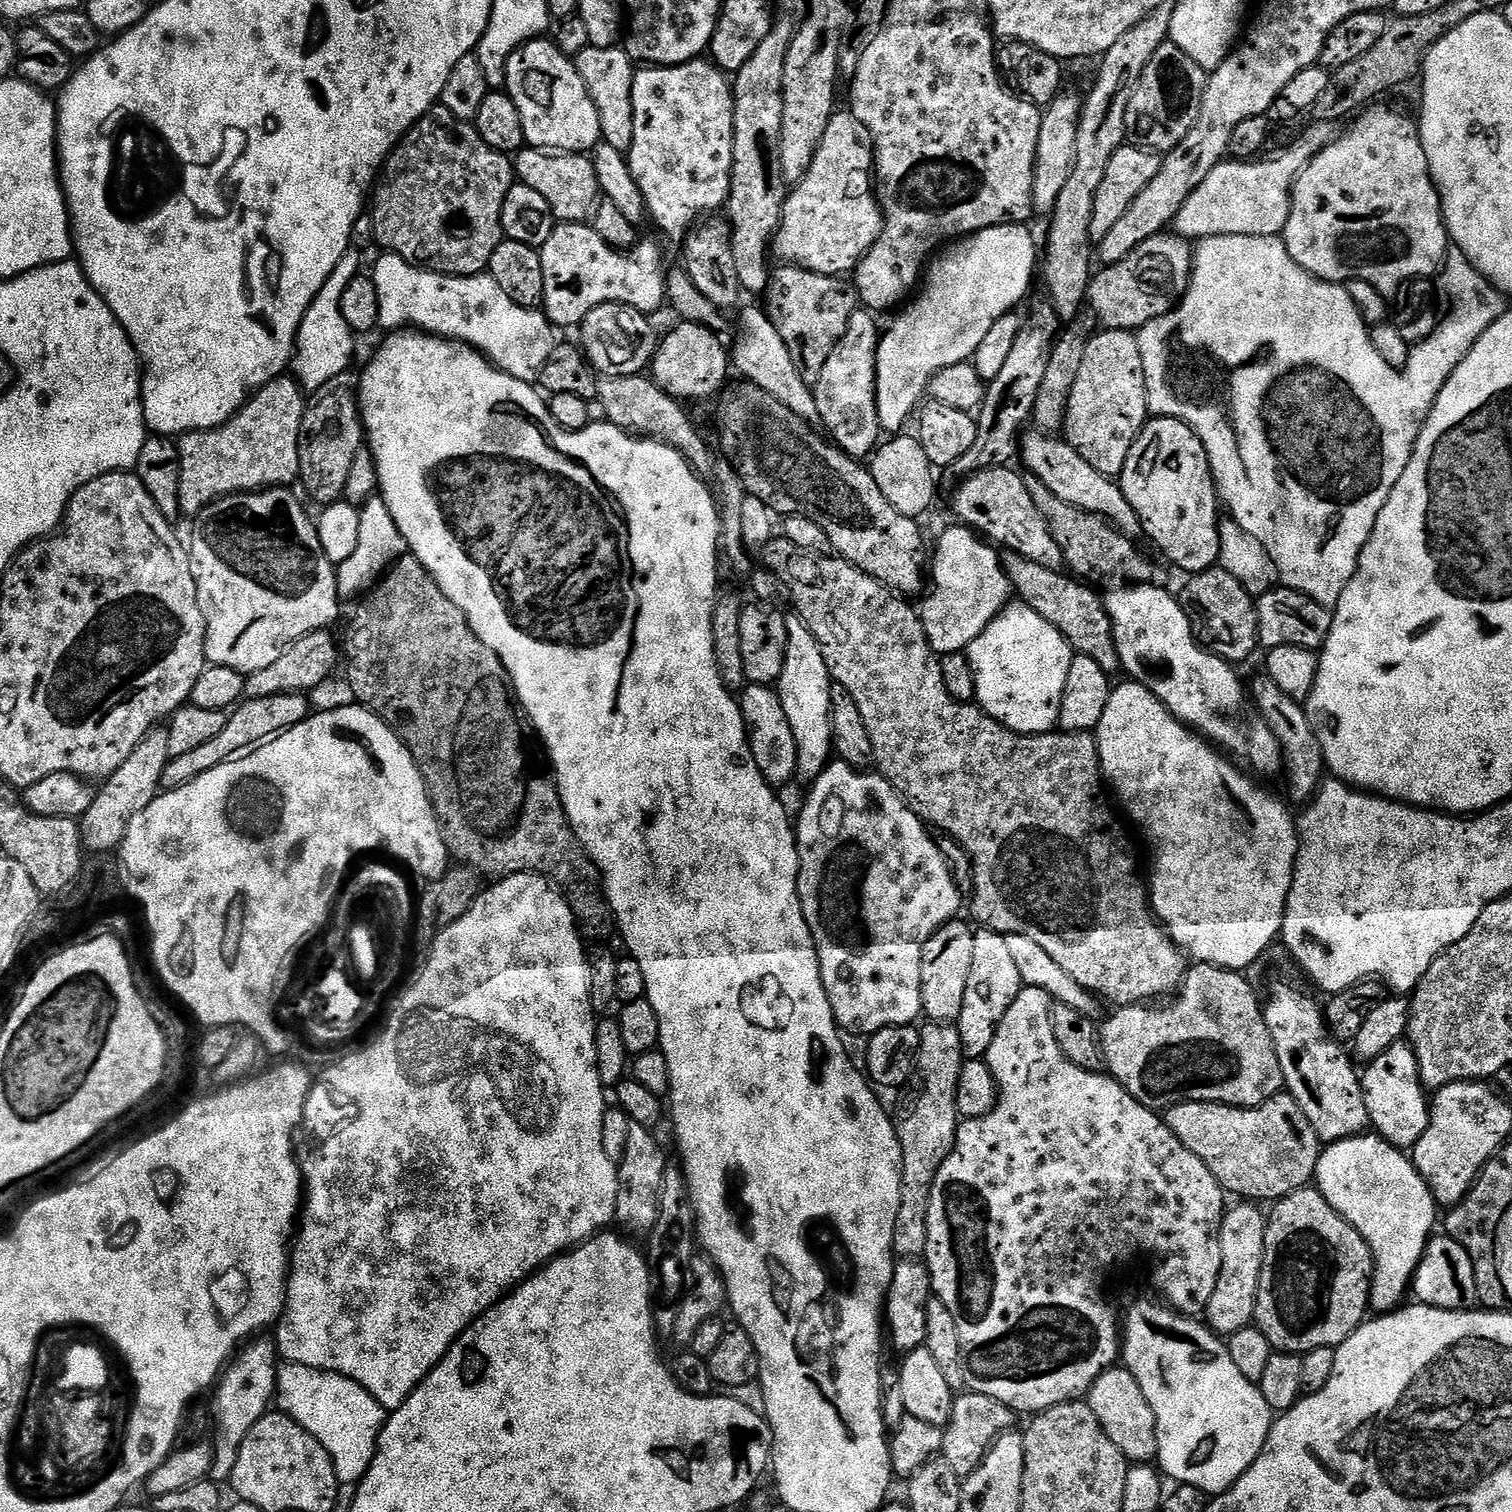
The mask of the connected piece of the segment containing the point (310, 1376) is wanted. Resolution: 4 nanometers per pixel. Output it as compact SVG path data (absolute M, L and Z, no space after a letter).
M281 1363L276 1369L275 1403L280 1403L279 1411L289 1416L298 1426L306 1429L310 1435L326 1450L332 1459L336 1479L341 1485L355 1486L370 1470L370 1462L376 1457L376 1447L380 1431L384 1428L386 1409L371 1396L358 1382L340 1376L337 1372L324 1372L320 1368L311 1368L305 1364Z

